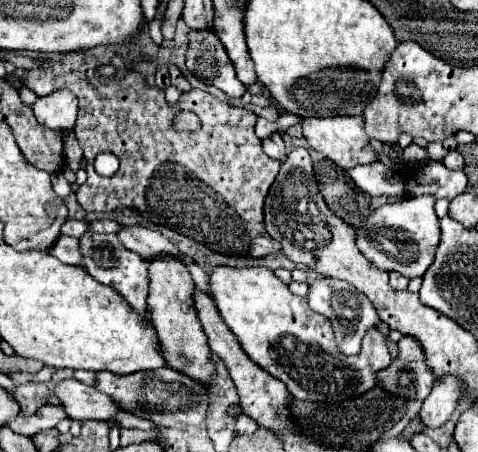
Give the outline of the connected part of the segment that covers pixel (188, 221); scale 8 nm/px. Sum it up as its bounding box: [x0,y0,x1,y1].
[24,54,280,258]

